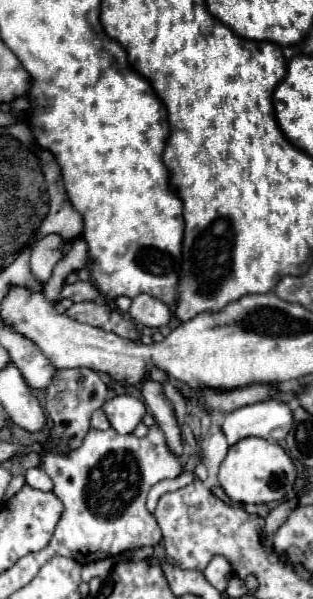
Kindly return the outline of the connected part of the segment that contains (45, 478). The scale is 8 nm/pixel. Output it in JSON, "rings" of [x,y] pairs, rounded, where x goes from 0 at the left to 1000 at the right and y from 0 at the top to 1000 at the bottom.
{"rings":[[[131,780],[93,783],[80,790],[80,796],[86,796],[86,810],[105,813],[105,816],[125,816],[125,820],[163,820],[169,816],[169,806],[163,806],[157,793],[144,793],[144,786]]]}

